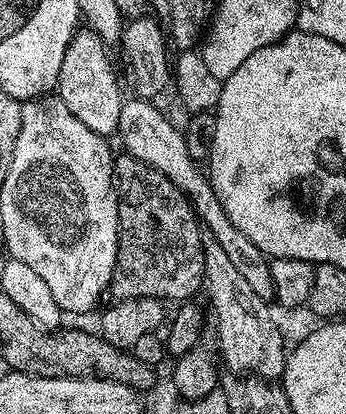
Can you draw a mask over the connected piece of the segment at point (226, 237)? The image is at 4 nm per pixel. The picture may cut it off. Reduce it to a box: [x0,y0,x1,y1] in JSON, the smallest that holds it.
[116,99,273,299]

